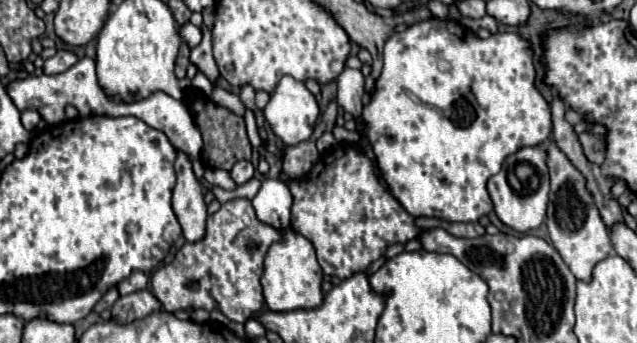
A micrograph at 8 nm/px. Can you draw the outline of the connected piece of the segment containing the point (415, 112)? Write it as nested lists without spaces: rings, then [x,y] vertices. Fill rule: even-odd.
[[[431,17],[427,21],[415,23],[407,27],[401,33],[393,33],[383,49],[383,71],[379,79],[375,81],[375,89],[371,93],[369,105],[363,109],[363,119],[367,123],[367,135],[369,143],[373,147],[377,167],[381,171],[381,177],[385,179],[389,193],[403,205],[403,209],[413,215],[413,217],[435,217],[441,221],[461,221],[461,223],[471,223],[479,221],[483,215],[493,211],[493,201],[487,191],[487,181],[493,177],[503,161],[517,153],[523,147],[535,147],[539,143],[545,143],[551,137],[553,125],[551,125],[551,109],[541,91],[535,85],[537,69],[533,63],[533,49],[531,41],[521,37],[519,33],[495,33],[489,39],[479,39],[471,29],[463,27],[459,21],[449,21],[449,19],[437,19]]]

